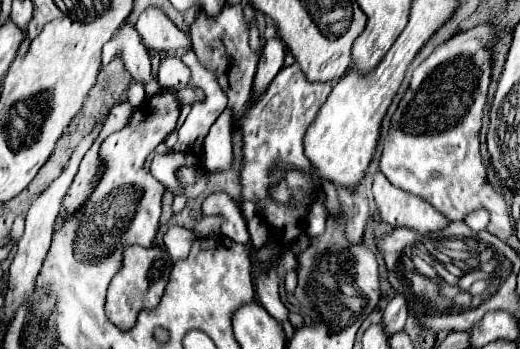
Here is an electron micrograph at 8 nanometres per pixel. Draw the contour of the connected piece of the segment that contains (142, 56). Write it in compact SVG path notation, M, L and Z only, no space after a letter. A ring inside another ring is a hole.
M125 23L115 35L113 39L105 45L103 49L103 65L107 65L109 61L113 61L113 57L121 53L121 59L125 63L125 69L131 73L131 77L137 83L147 83L153 77L151 71L151 59L149 59L149 51L145 49L137 29L131 23Z

